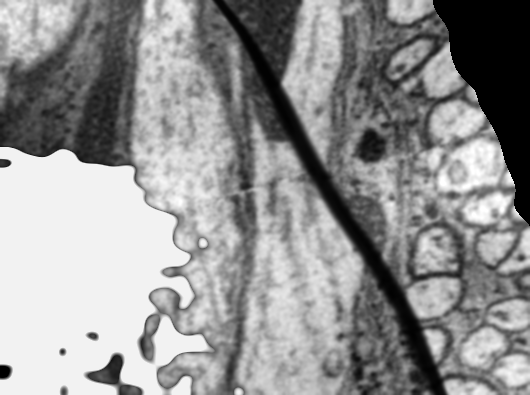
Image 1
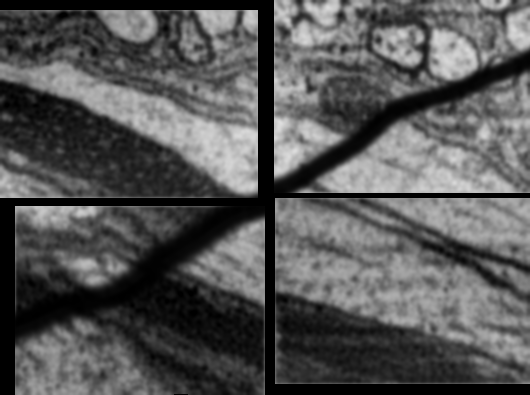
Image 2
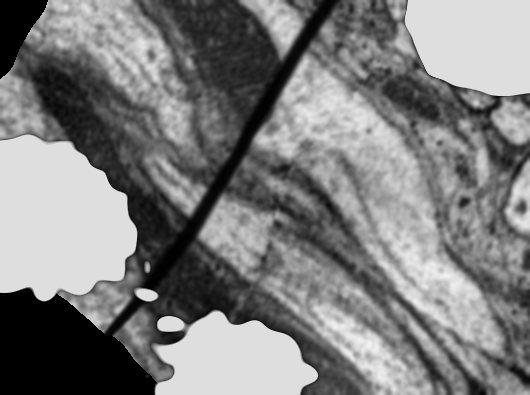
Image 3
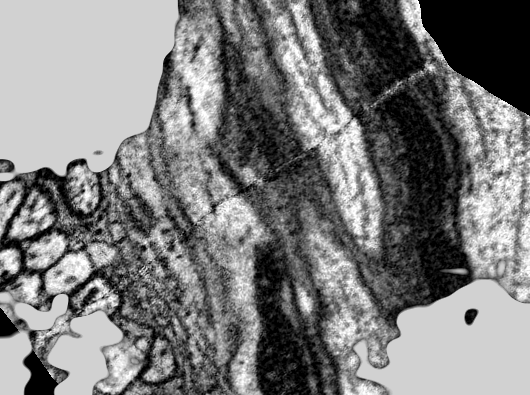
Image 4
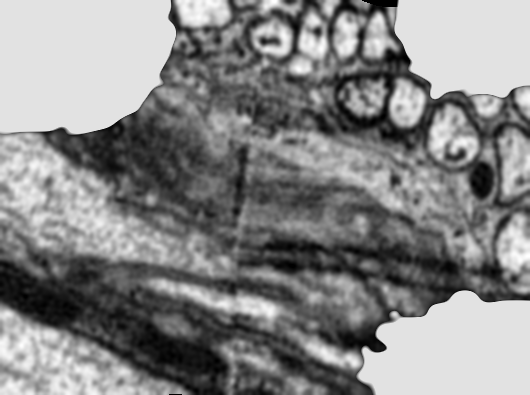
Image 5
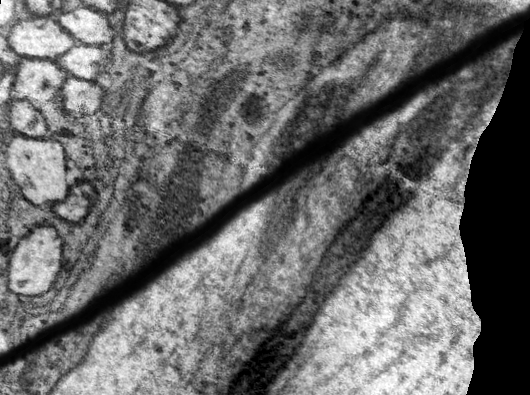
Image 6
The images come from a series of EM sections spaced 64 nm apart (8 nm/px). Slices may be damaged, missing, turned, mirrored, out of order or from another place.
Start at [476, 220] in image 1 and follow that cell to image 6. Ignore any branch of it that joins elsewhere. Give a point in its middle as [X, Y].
[91, 27]

